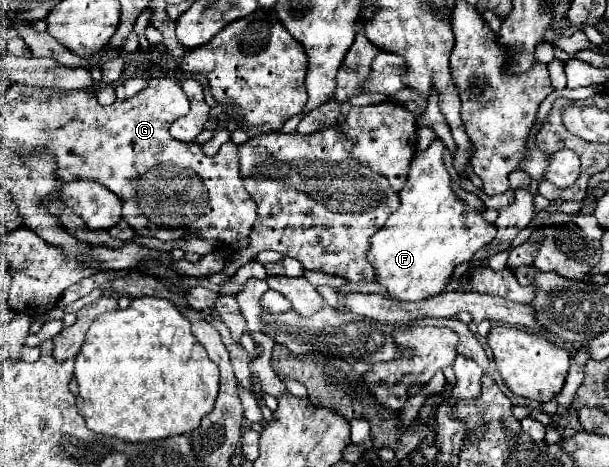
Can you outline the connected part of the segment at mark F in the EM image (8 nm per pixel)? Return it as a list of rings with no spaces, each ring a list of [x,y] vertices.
[[[435,138],[425,152],[415,154],[409,180],[399,194],[399,210],[395,210],[385,226],[369,238],[367,258],[375,268],[377,282],[391,298],[417,302],[441,294],[455,268],[469,262],[475,252],[493,242],[493,234],[497,234],[497,228],[483,220],[479,208],[453,196],[443,152],[443,142]]]

